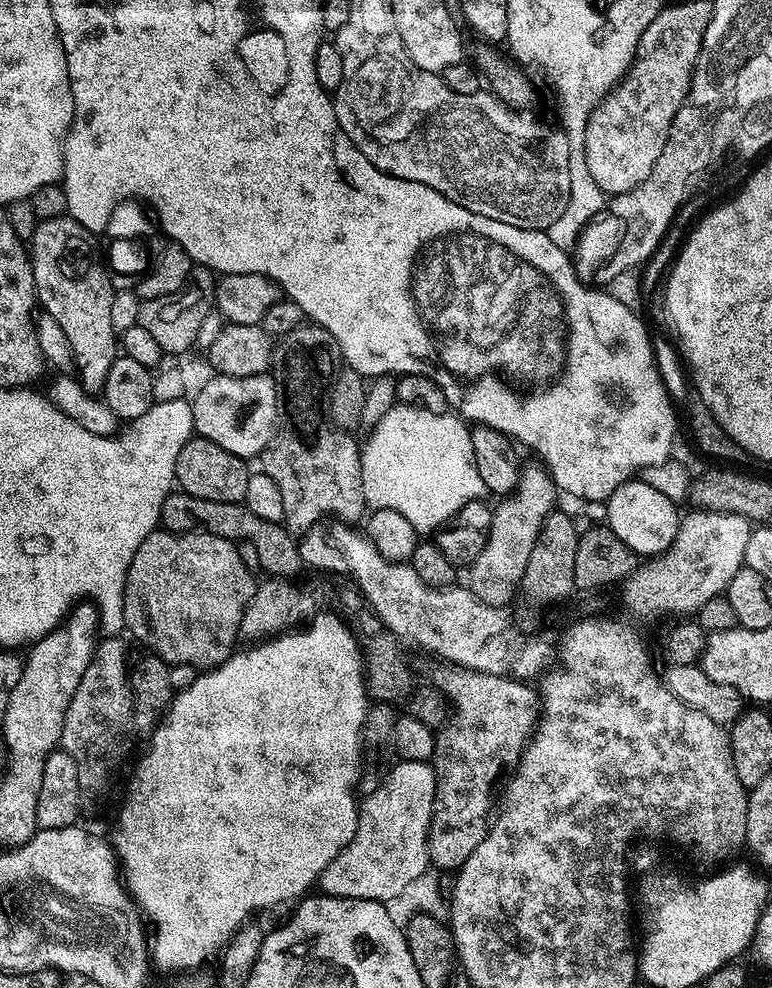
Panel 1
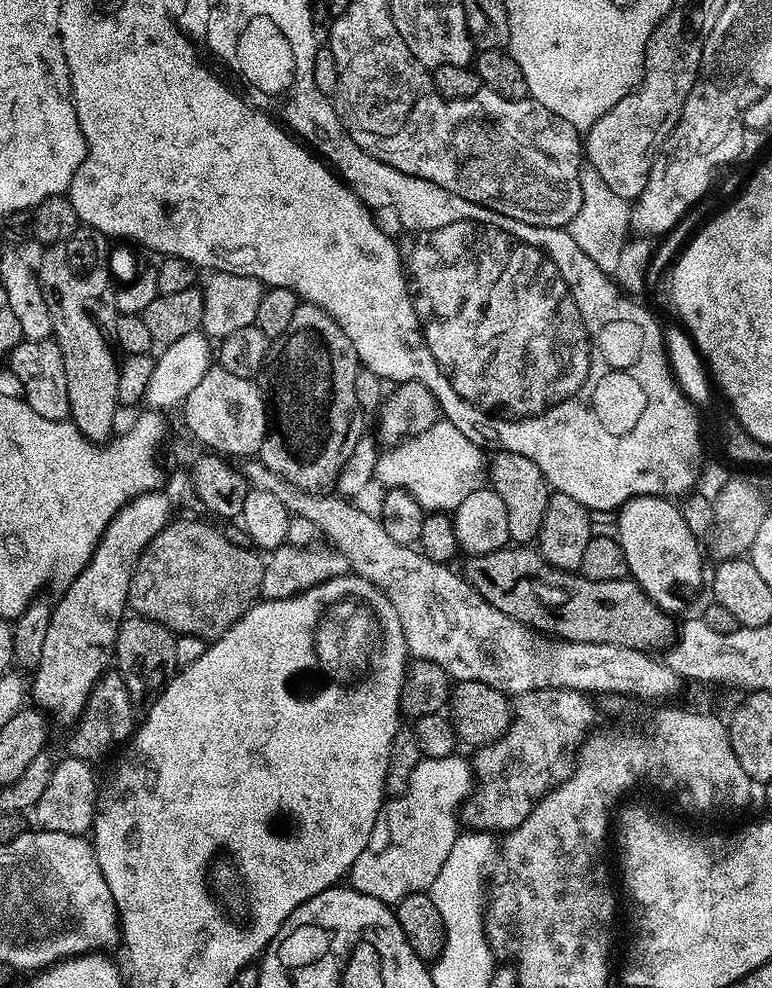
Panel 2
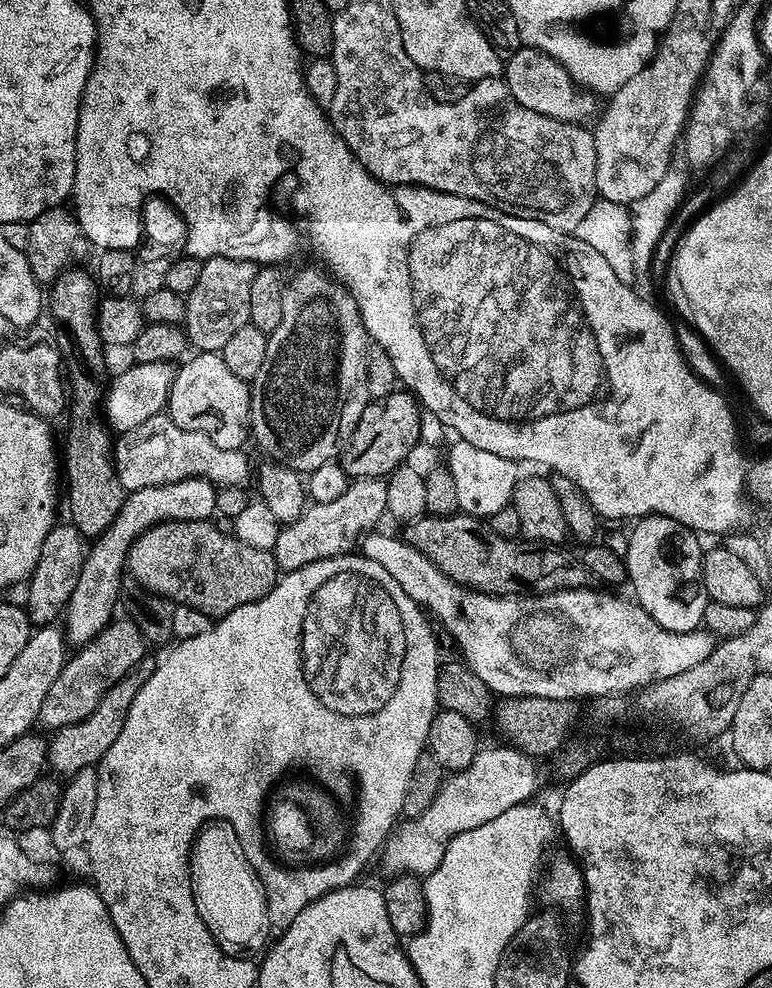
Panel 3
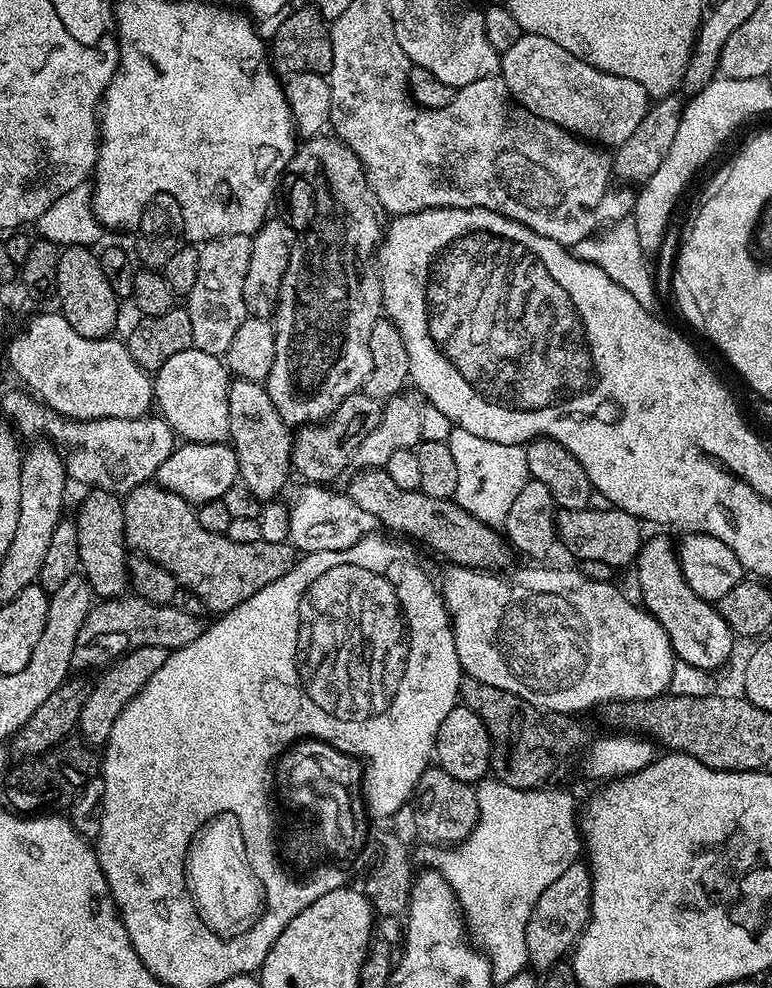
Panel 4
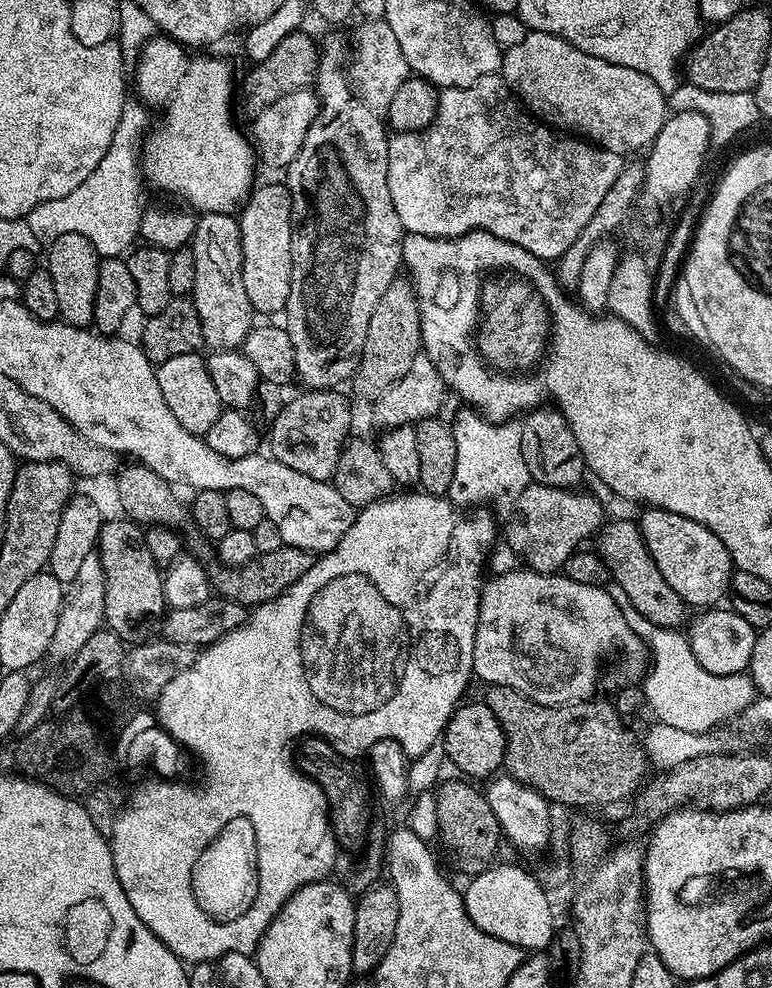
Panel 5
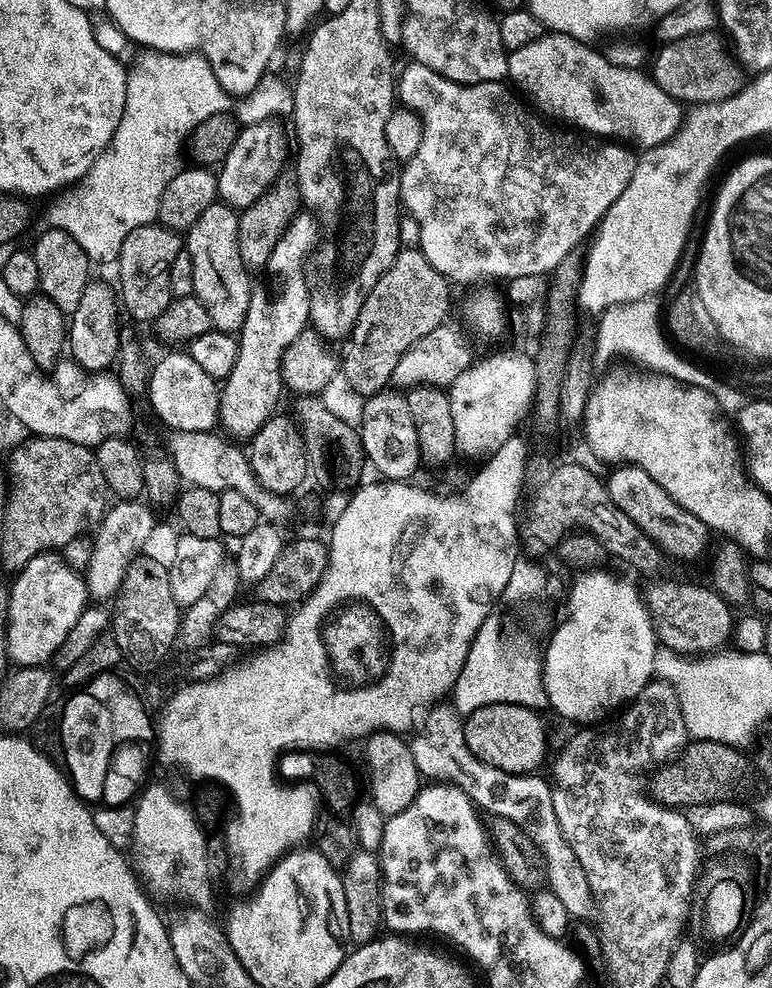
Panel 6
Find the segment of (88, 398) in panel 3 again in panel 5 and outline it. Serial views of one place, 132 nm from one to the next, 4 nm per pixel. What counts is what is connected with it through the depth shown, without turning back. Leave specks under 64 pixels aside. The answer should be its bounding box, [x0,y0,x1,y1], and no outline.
[98,519,166,638]

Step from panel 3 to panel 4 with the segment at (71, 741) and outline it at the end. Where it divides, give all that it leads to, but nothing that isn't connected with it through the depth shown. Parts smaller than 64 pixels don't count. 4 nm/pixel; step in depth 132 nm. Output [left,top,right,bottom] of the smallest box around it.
[77,646,169,748]

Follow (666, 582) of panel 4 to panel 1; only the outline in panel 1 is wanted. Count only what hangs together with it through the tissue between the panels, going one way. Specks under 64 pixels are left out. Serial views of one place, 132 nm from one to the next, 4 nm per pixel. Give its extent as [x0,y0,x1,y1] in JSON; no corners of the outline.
[606,478,682,558]

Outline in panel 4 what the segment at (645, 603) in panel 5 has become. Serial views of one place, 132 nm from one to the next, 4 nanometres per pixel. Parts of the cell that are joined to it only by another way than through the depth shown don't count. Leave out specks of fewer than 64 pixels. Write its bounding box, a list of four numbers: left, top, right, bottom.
[556,506,645,570]

